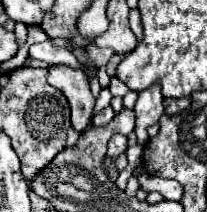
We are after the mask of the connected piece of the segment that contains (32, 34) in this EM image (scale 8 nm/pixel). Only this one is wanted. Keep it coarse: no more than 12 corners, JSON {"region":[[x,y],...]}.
{"region":[[38,25],[28,27],[25,46],[48,39]]}

